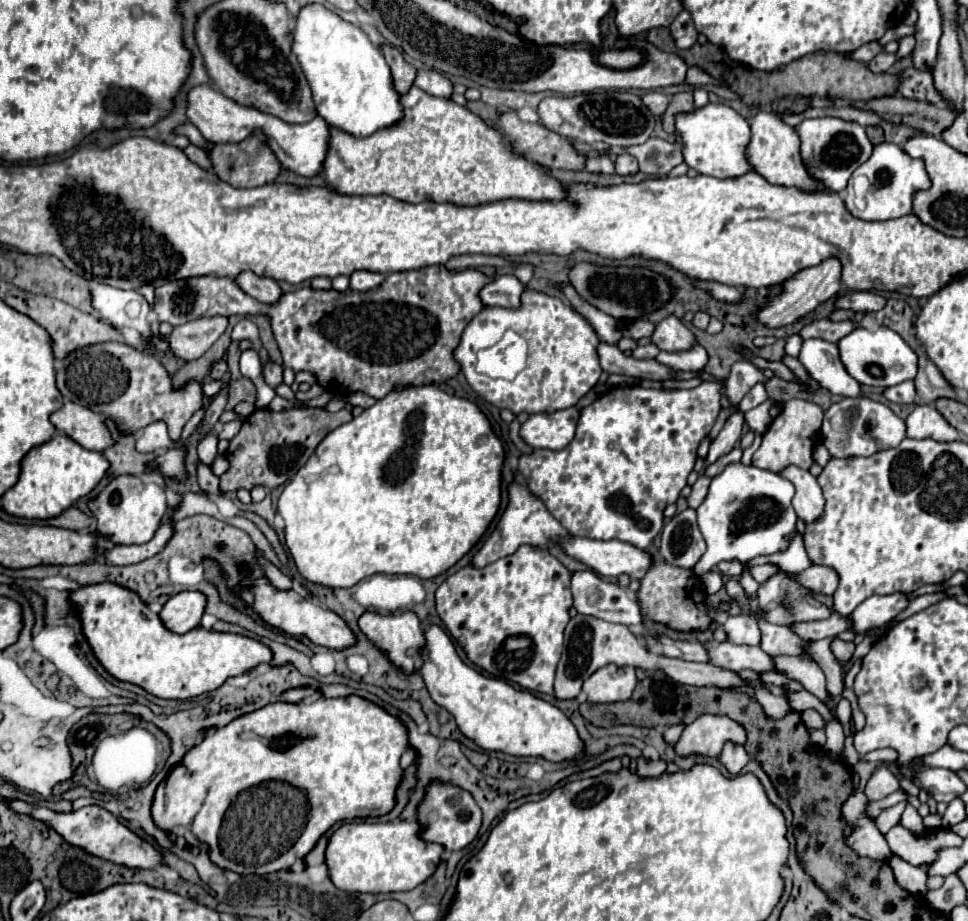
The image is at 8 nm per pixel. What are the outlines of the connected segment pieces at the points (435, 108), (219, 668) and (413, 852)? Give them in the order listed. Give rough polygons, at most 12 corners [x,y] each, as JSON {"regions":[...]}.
{"regions":[[[415,86],[403,120],[329,126],[337,194],[561,200],[501,132]],[[135,592],[71,602],[117,680],[173,700],[273,660],[249,636],[165,628]],[[417,820],[343,824],[327,844],[337,888],[403,892],[437,870]]]}

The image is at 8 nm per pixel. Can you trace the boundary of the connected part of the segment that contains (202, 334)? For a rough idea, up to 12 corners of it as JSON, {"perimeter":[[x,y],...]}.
{"perimeter":[[225,316],[173,328],[171,352],[197,360],[225,332]]}

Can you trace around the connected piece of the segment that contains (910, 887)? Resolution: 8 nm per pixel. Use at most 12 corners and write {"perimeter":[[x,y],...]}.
{"perimeter":[[889,860],[895,880],[911,894],[927,894],[927,874],[901,860]]}

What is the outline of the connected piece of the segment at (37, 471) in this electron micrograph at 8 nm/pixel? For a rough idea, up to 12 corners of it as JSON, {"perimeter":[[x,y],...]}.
{"perimeter":[[57,432],[3,494],[5,512],[47,520],[109,470],[101,452]]}

